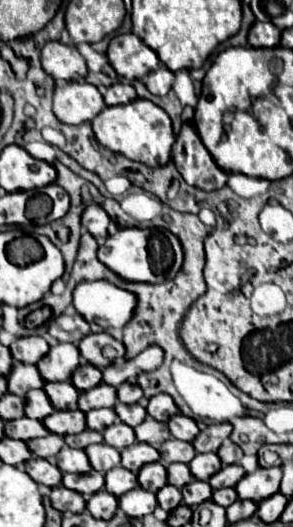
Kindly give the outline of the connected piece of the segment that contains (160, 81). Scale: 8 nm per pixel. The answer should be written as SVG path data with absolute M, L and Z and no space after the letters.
M159 67L157 71L149 73L149 75L143 79L143 83L145 83L145 87L147 87L153 95L167 95L167 91L169 91L171 85L173 85L173 79L175 79L175 75L173 75L167 67Z

